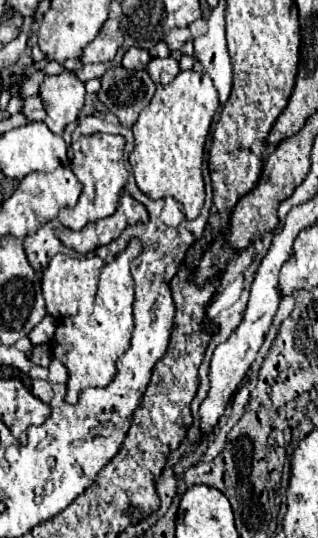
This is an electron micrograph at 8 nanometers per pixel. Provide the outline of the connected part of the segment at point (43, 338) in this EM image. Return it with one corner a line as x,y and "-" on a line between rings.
46,318
40,324
36,324
36,328
32,328
32,332
28,334
32,344
48,344
52,336
54,336
54,328
46,324

